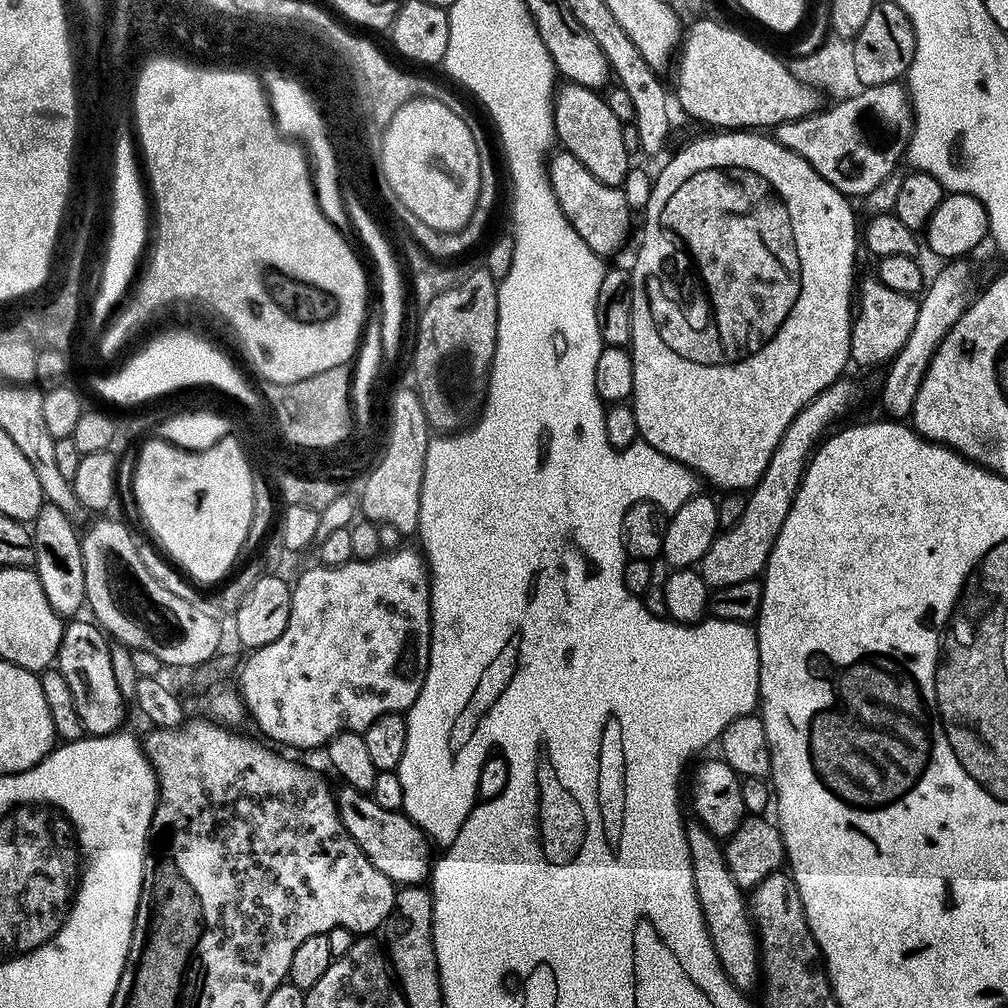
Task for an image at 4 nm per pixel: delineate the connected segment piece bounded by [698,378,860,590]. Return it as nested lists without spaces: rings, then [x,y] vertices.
[[[841,378],[816,395],[805,408],[797,411],[790,426],[782,434],[762,478],[747,493],[742,514],[729,527],[732,528],[729,532],[724,530],[716,536],[698,563],[700,577],[708,583],[709,589],[755,580],[763,573],[768,564],[768,555],[776,545],[778,534],[790,514],[792,500],[804,479],[804,469],[818,441],[829,431],[828,424],[834,423],[859,396],[859,386],[851,384],[848,378]]]

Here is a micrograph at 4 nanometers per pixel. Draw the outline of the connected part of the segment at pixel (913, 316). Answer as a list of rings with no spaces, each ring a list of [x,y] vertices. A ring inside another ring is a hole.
[[[864,280],[858,284],[858,307],[852,322],[852,354],[851,359],[860,364],[880,364],[891,361],[906,346],[906,338],[910,338],[910,330],[914,330],[914,322],[918,318],[918,304],[911,300],[908,292],[899,292],[891,283],[880,280]]]

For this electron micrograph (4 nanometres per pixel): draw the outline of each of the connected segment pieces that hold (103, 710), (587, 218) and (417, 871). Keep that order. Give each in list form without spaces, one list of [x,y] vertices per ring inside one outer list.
[[[72,618],[65,623],[62,642],[54,664],[70,690],[72,705],[76,708],[76,719],[82,725],[83,731],[93,736],[106,736],[121,727],[120,719],[124,716],[124,708],[120,705],[122,703],[120,687],[116,681],[118,668],[117,665],[112,665],[112,656],[108,653],[107,646],[92,637],[95,632],[98,632],[97,625],[91,619],[88,619],[89,621],[80,619]]]
[[[563,150],[557,151],[547,161],[547,165],[548,181],[552,183],[558,204],[562,206],[562,214],[570,226],[578,230],[582,242],[586,242],[586,246],[590,246],[590,250],[594,250],[597,256],[609,258],[614,255],[623,246],[634,216],[634,210],[626,202],[623,187],[598,182],[598,178],[594,178],[594,174],[590,174],[590,170],[578,162],[578,158]]]
[[[347,786],[341,787],[341,792],[338,791],[334,796],[334,804],[338,809],[340,823],[344,831],[350,834],[350,838],[354,838],[356,845],[361,848],[366,854],[366,858],[378,870],[382,870],[382,874],[386,874],[386,878],[390,878],[393,884],[397,886],[412,886],[420,880],[429,875],[430,859],[428,860],[428,846],[430,840],[425,835],[423,829],[417,827],[415,824],[405,816],[404,812],[395,810],[391,812],[388,808],[383,808],[380,804],[375,804],[371,800],[371,795],[363,792],[357,792],[355,788]]]

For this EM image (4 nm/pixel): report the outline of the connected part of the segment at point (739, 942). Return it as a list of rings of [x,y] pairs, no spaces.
[[[692,822],[686,828],[688,848],[692,851],[692,869],[696,893],[704,911],[704,919],[708,921],[708,932],[712,936],[712,944],[720,959],[720,964],[728,979],[741,990],[748,990],[752,983],[757,983],[761,971],[758,936],[754,924],[748,921],[748,904],[744,901],[745,893],[736,885],[730,870],[724,861],[724,854],[717,837],[713,836],[703,824]]]

